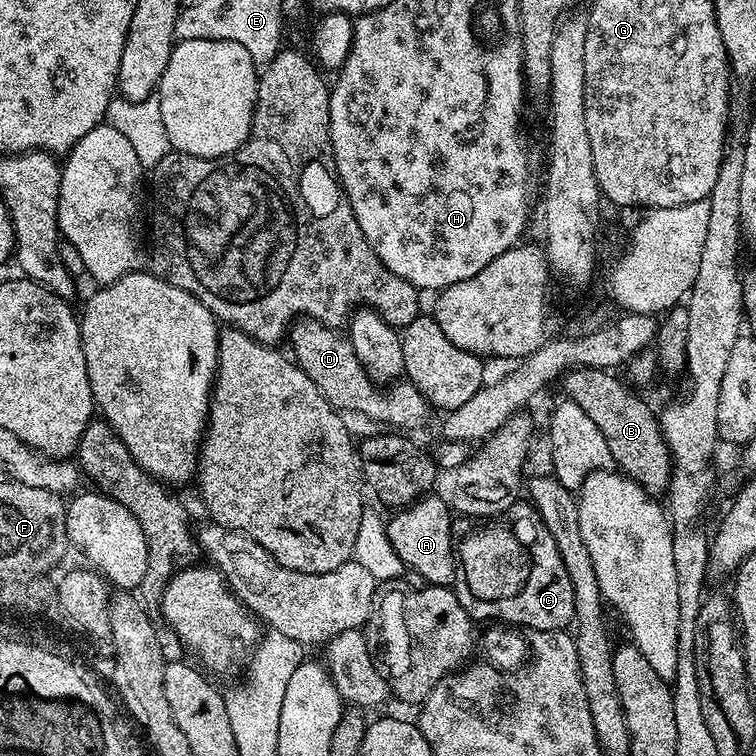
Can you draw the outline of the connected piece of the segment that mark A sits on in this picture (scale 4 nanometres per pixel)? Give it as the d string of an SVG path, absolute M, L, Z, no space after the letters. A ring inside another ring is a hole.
M426 494L387 521L388 537L395 552L408 568L418 570L433 587L451 587L458 575L456 546L452 544L451 507L437 494Z

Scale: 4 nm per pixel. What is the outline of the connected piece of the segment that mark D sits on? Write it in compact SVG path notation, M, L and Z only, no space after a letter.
M300 318L291 325L292 352L300 369L319 386L324 396L341 413L358 411L368 415L380 426L391 426L396 430L412 430L428 416L428 399L413 384L396 382L387 390L377 386L366 374L354 346L343 331L328 328L322 322Z

